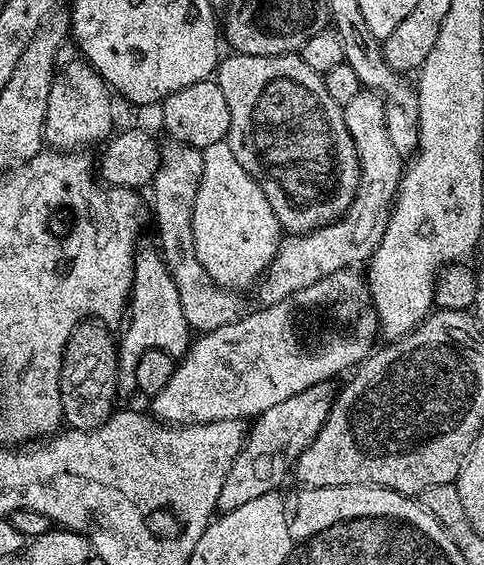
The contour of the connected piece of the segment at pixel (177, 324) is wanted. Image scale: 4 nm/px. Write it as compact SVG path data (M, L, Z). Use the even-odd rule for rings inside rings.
M154 249L136 253L135 275L131 285L131 297L122 327L123 338L118 339L120 359L134 360L150 350L160 350L179 360L191 348L193 331L181 309L181 296L177 296L177 284L167 270L167 263Z

